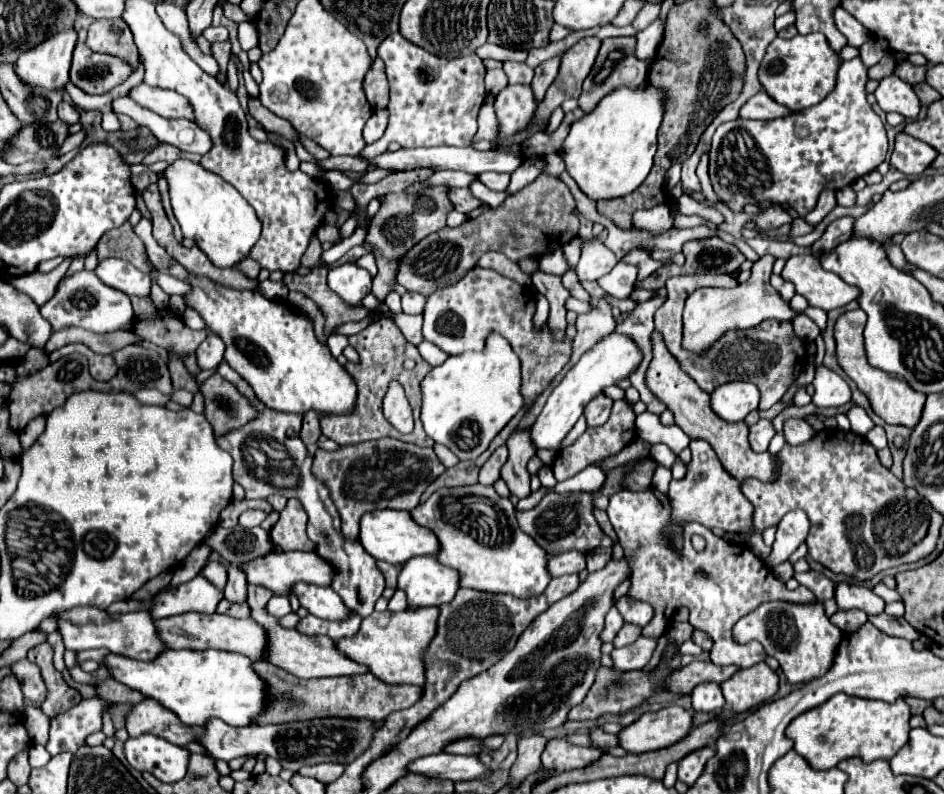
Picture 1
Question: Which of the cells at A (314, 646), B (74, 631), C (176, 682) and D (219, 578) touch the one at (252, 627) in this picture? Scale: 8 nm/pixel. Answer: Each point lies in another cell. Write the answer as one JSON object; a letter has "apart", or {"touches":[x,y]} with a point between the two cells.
{"A":{"touches":[264,631]},"B":{"touches":[158,636]},"C":{"touches":[213,648]},"D":"apart"}

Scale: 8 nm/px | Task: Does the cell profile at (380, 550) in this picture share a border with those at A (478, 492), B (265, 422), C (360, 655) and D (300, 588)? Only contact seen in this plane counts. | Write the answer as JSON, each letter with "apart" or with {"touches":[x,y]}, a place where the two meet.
{"A":{"touches":[425,528]},"B":{"touches":[366,550]},"C":"apart","D":"apart"}

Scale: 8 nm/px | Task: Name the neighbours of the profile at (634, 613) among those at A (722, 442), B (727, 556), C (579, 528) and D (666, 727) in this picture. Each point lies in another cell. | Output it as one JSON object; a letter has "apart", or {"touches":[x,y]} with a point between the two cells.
{"A":"apart","B":{"touches":[645,602]},"C":"apart","D":"apart"}

